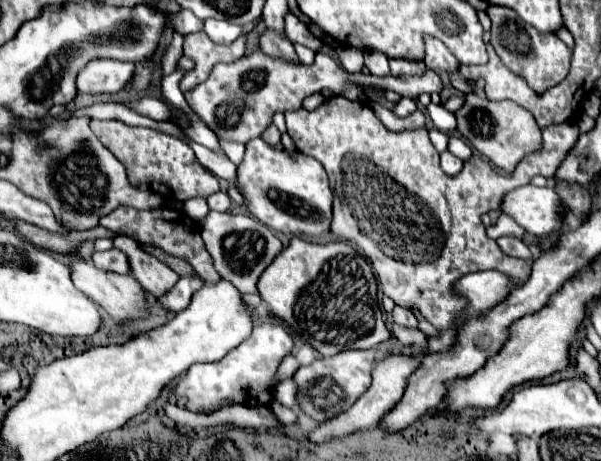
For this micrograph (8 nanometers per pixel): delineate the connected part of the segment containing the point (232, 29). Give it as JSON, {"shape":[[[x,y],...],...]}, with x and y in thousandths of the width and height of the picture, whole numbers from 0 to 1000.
{"shape":[[[344,41],[338,67],[348,76],[351,89],[361,89],[364,98],[381,98],[404,72],[398,54],[384,54],[381,46],[364,41]]]}

